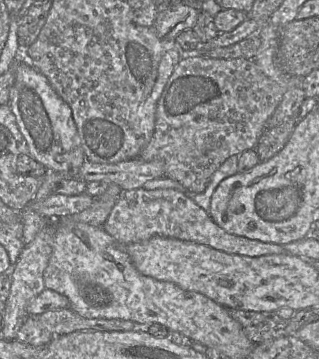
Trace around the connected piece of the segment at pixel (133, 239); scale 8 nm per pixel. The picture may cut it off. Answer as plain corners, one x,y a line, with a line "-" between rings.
141,187
123,191
103,228
123,246
142,242
153,236
162,236
196,242
228,254
249,257
286,252
281,244
262,242
228,233
216,224
203,208
175,189
146,190

